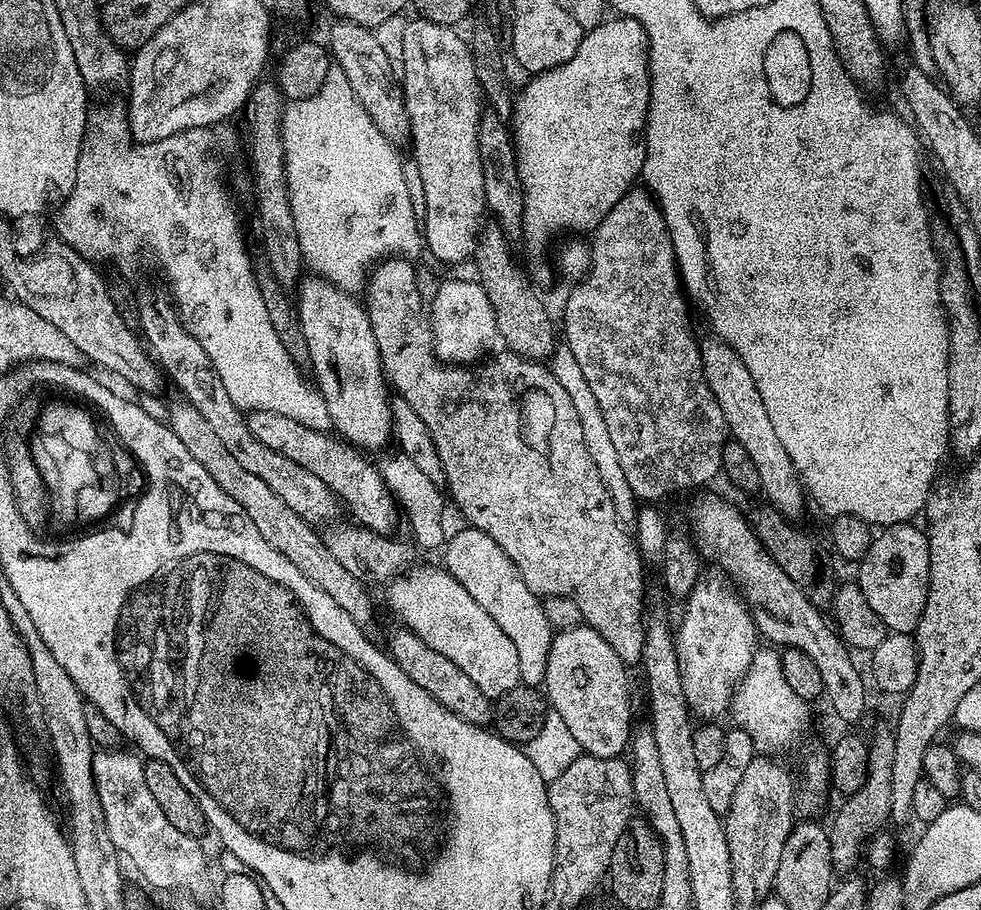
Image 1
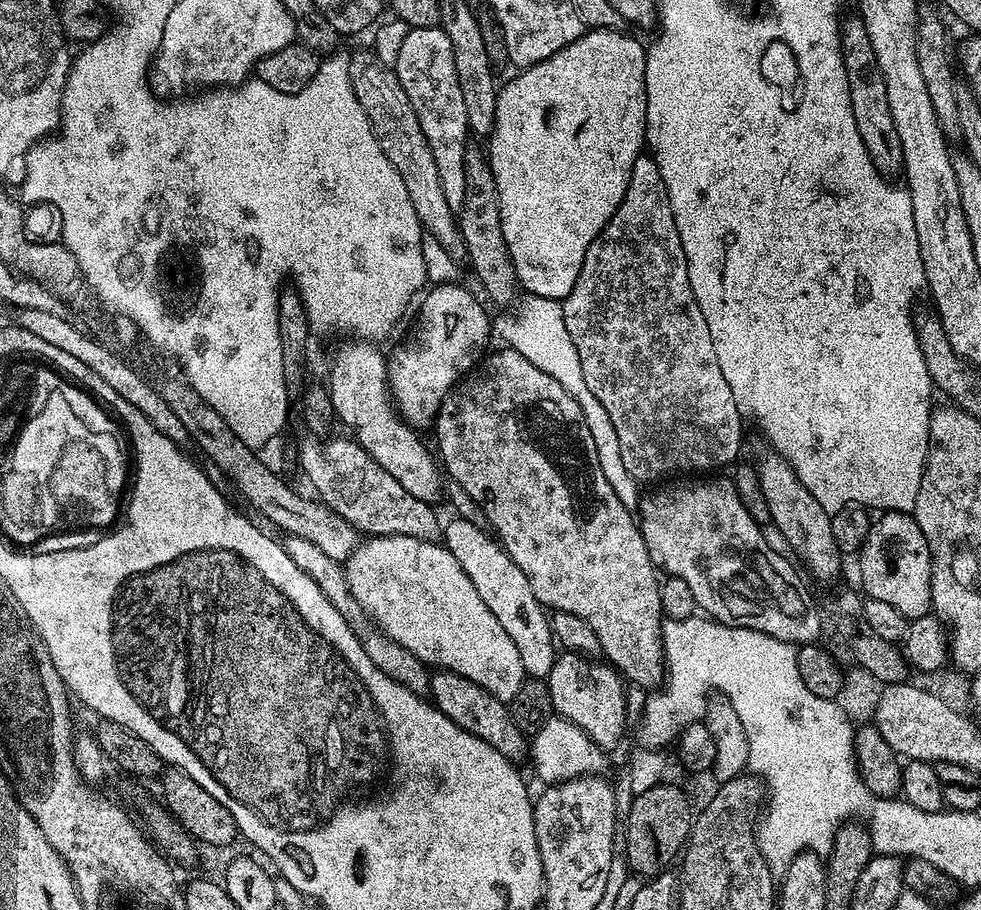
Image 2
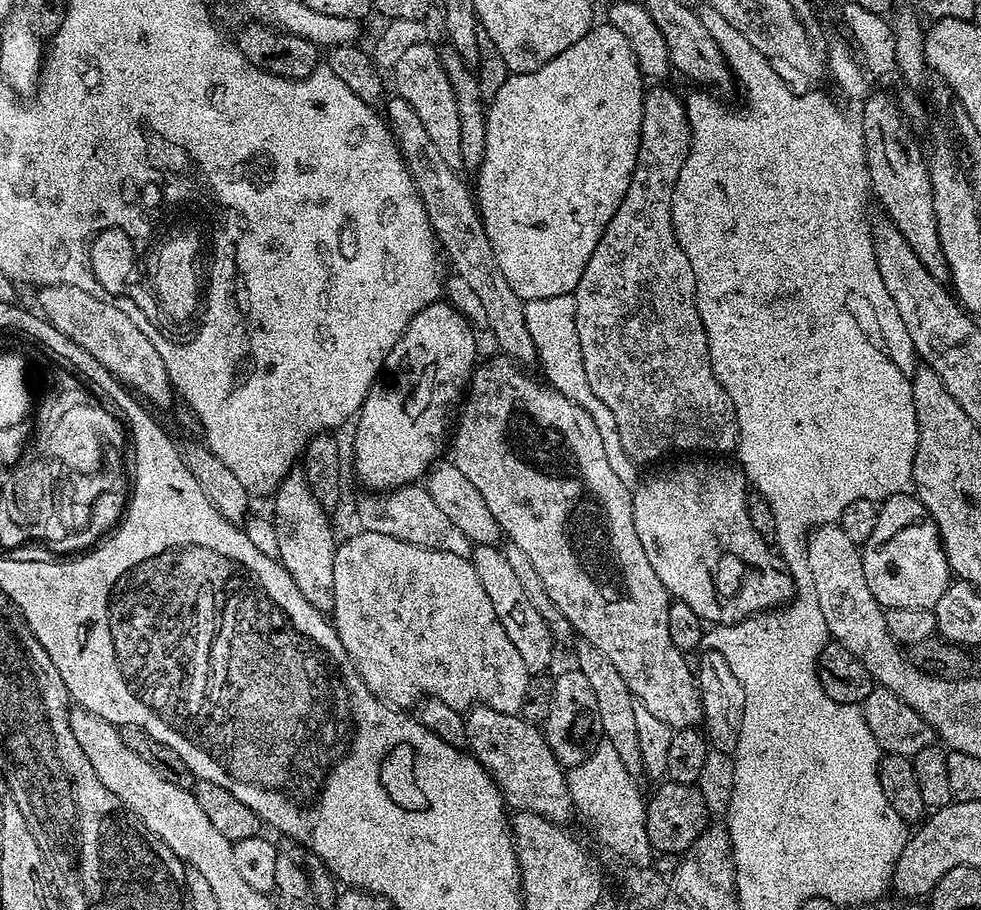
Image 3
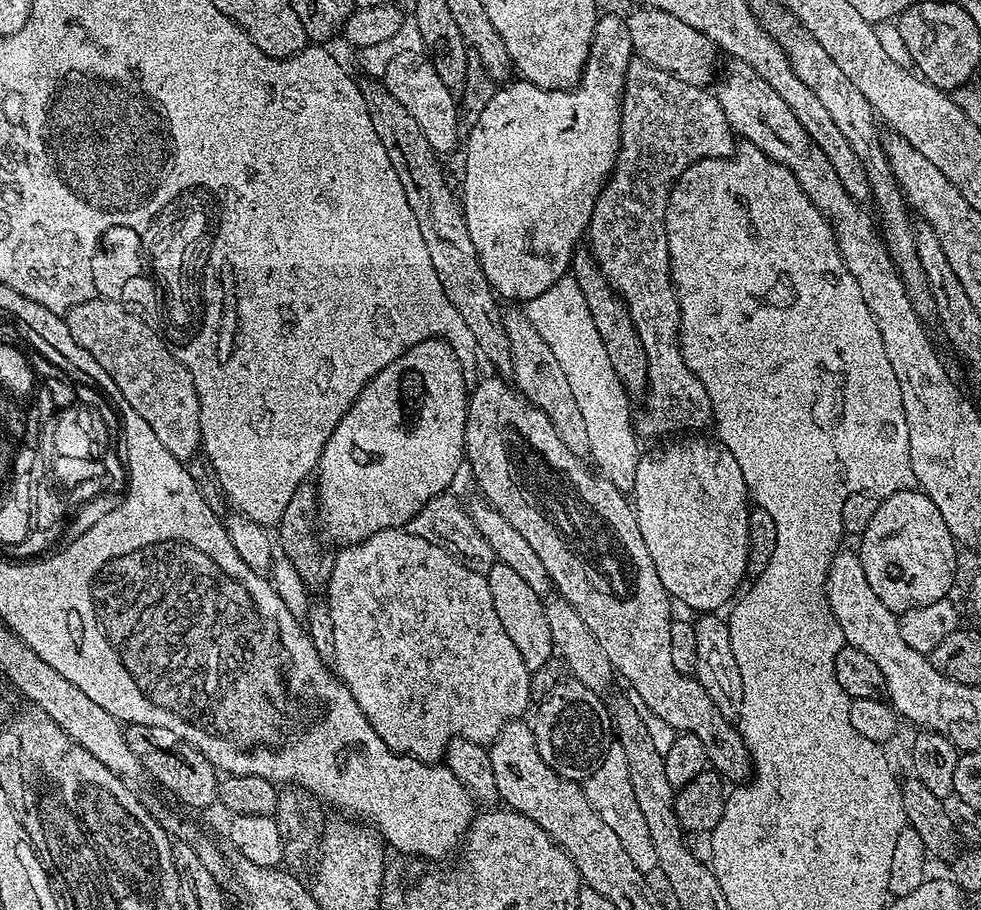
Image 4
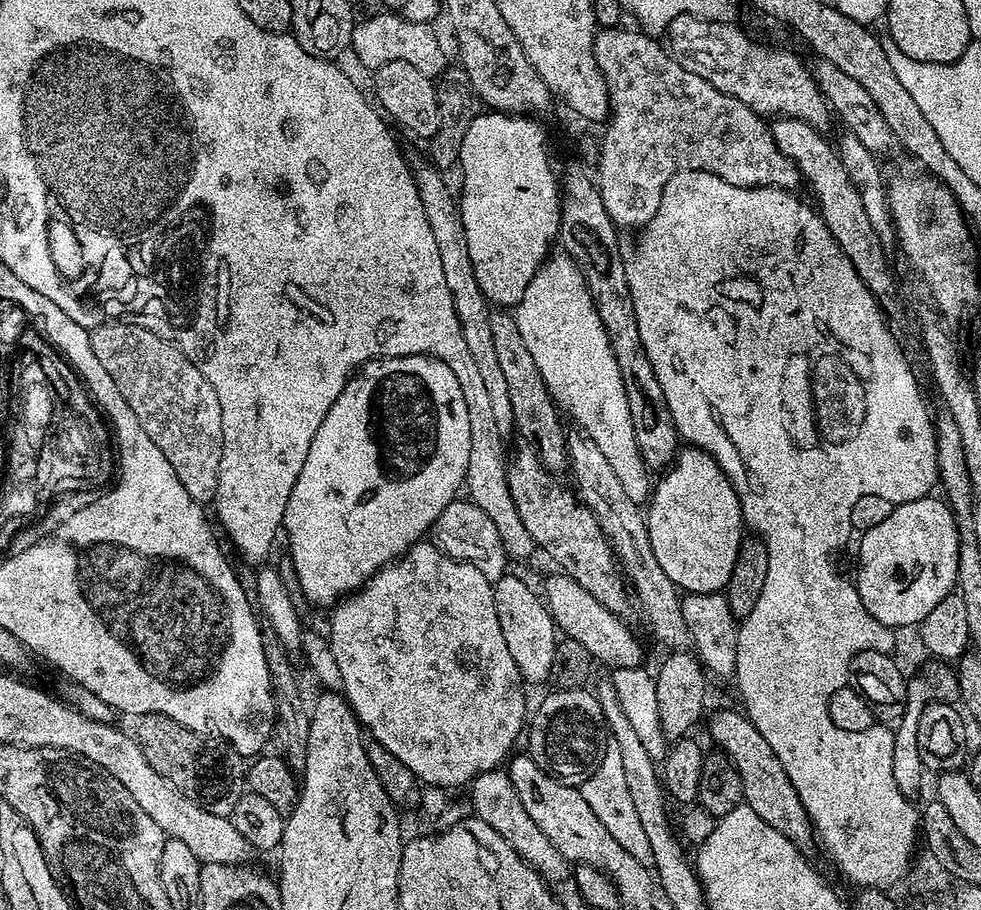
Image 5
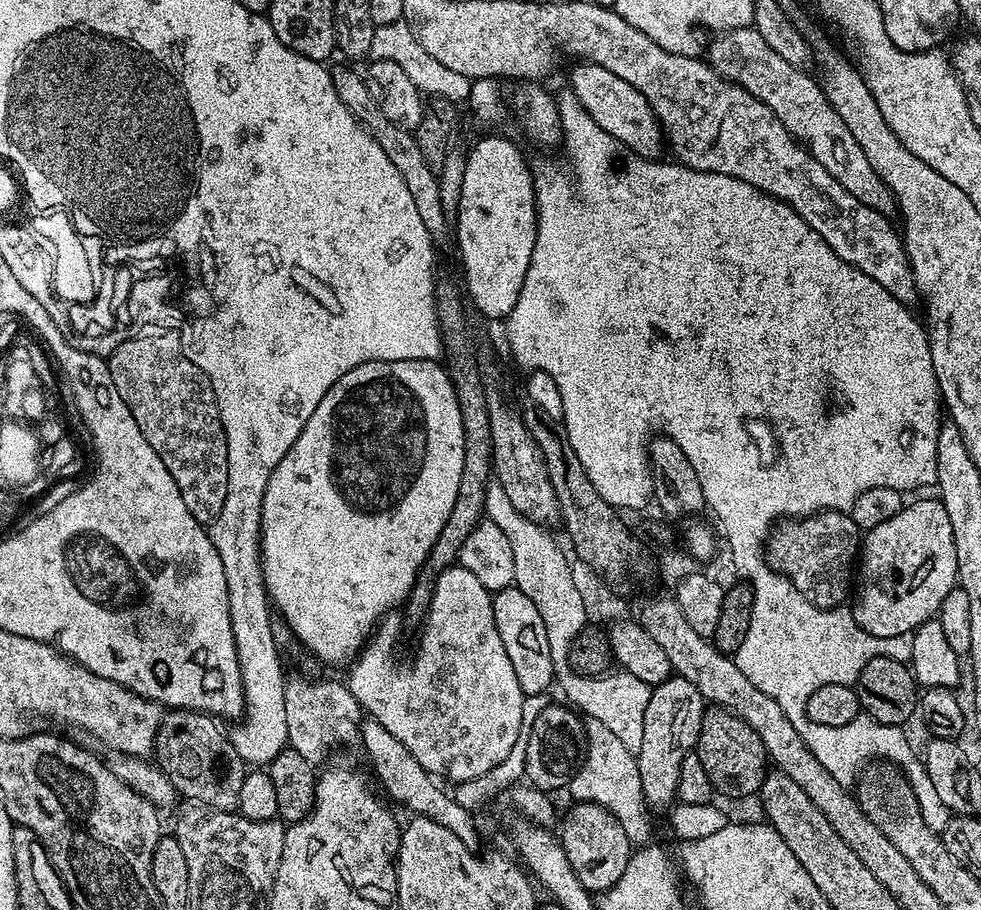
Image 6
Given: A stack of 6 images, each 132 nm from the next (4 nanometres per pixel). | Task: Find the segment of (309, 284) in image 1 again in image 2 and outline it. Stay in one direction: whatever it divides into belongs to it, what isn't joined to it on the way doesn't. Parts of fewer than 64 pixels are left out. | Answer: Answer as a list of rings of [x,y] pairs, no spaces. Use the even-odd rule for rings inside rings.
[[[352,342],[332,360],[332,369],[328,372],[326,387],[330,402],[336,411],[337,421],[349,428],[357,444],[366,450],[390,478],[395,478],[406,494],[414,494],[422,502],[433,506],[442,500],[441,467],[432,460],[417,433],[400,418],[396,411],[392,393],[388,391],[388,361],[385,353],[380,353],[375,343]]]

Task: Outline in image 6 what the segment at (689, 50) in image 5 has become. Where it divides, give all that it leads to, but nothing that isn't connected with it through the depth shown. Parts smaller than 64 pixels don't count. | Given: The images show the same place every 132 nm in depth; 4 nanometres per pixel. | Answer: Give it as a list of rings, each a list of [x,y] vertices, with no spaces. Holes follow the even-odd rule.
[[[754,27],[733,28],[731,32],[717,35],[713,40],[716,41],[709,48],[707,45],[706,60],[718,75],[731,84],[742,86],[742,90],[746,90],[754,98],[766,102],[766,106],[770,106],[770,110],[778,114],[788,133],[800,141],[815,160],[822,162],[822,166],[826,166],[831,176],[842,186],[846,186],[846,190],[850,190],[850,194],[854,194],[858,202],[887,217],[897,211],[894,194],[886,186],[886,182],[878,178],[878,170],[870,166],[866,150],[858,146],[854,134],[850,134],[850,126],[846,126],[846,122],[838,118],[823,87],[813,77],[812,81],[805,69],[795,68],[790,66],[790,62],[785,62]]]

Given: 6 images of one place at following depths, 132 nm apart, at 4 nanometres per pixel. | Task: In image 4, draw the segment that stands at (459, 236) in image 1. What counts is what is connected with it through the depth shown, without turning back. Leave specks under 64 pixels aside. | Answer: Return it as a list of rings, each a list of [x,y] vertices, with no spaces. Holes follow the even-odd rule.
[[[413,50],[390,58],[390,66],[386,66],[386,74],[382,79],[386,90],[390,90],[390,94],[394,94],[394,98],[398,98],[402,106],[406,106],[414,122],[418,122],[422,134],[426,134],[426,142],[430,142],[435,152],[445,154],[444,152],[452,152],[456,147],[457,151],[461,147],[462,113],[458,107],[457,97],[443,84],[442,78],[438,78],[438,70],[434,70],[427,55]]]

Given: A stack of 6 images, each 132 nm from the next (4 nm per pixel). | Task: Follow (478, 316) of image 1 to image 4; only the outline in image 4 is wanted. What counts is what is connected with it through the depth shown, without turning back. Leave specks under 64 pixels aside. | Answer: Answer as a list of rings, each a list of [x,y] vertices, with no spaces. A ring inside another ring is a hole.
[[[423,340],[420,344],[413,344],[410,350],[399,353],[394,358],[394,362],[390,362],[390,366],[382,369],[365,386],[362,394],[358,394],[358,398],[350,406],[350,410],[346,410],[346,414],[342,414],[342,422],[338,422],[338,426],[334,426],[334,434],[330,434],[314,473],[316,492],[320,496],[320,519],[318,524],[322,529],[323,535],[325,532],[333,540],[333,542],[331,541],[333,545],[349,546],[360,544],[375,532],[381,532],[387,528],[404,528],[409,520],[415,518],[418,510],[422,510],[422,506],[426,506],[426,502],[430,502],[430,498],[441,496],[443,492],[449,491],[453,487],[451,484],[455,482],[456,475],[460,472],[460,464],[462,468],[466,460],[464,435],[466,434],[466,414],[468,413],[470,384],[467,384],[464,379],[466,379],[464,368],[458,362],[458,358],[452,353],[448,344],[444,343],[443,340]]]

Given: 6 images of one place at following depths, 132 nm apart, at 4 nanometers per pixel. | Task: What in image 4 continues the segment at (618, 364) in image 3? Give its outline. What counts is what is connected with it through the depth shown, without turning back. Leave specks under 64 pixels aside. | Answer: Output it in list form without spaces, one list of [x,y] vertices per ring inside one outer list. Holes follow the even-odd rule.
[[[632,59],[626,70],[624,94],[620,102],[620,149],[616,155],[616,166],[594,206],[586,240],[592,243],[591,254],[608,279],[609,286],[628,307],[634,330],[638,330],[638,338],[642,342],[642,350],[646,350],[648,409],[634,416],[634,428],[641,437],[668,438],[673,434],[692,434],[713,423],[710,394],[706,394],[706,386],[702,386],[690,366],[686,366],[680,349],[680,303],[670,266],[666,197],[677,178],[691,164],[699,160],[722,160],[725,156],[733,155],[737,147],[738,140],[728,127],[726,114],[722,114],[722,106],[708,88],[690,86],[690,82],[682,82],[644,60]]]

